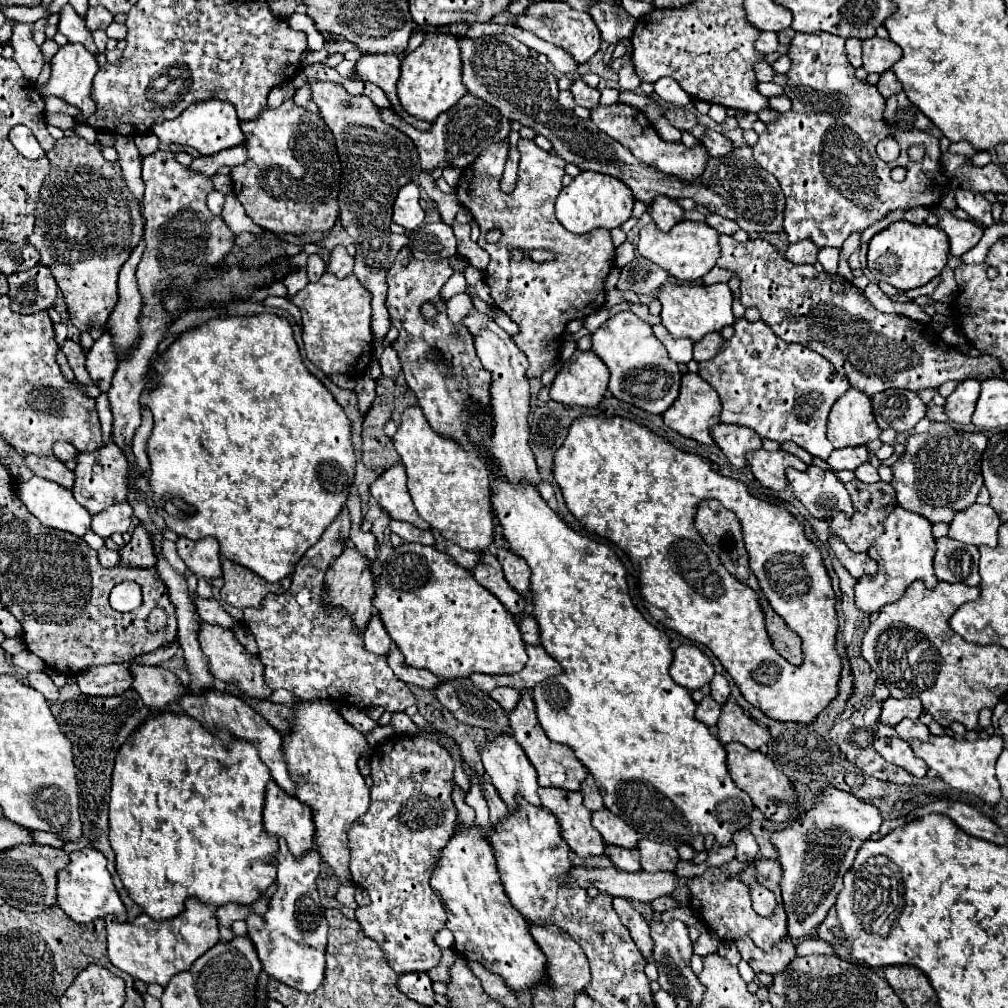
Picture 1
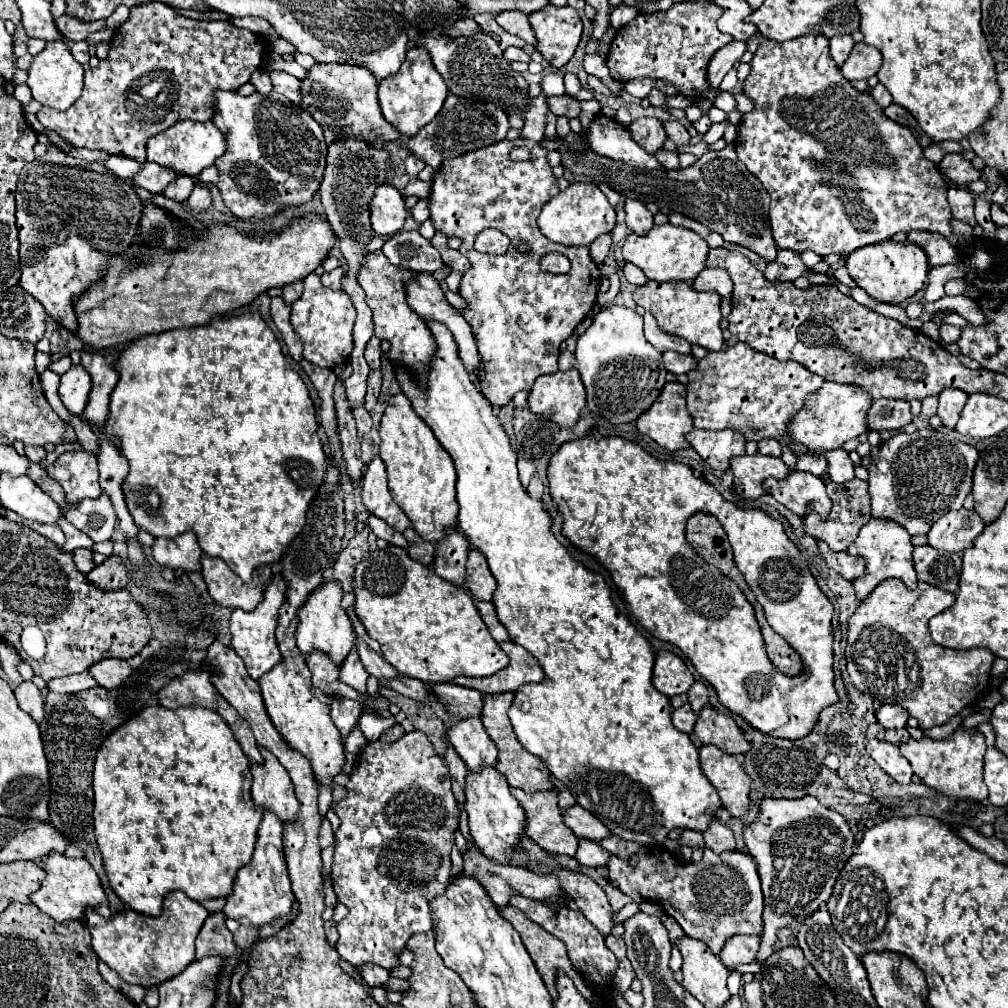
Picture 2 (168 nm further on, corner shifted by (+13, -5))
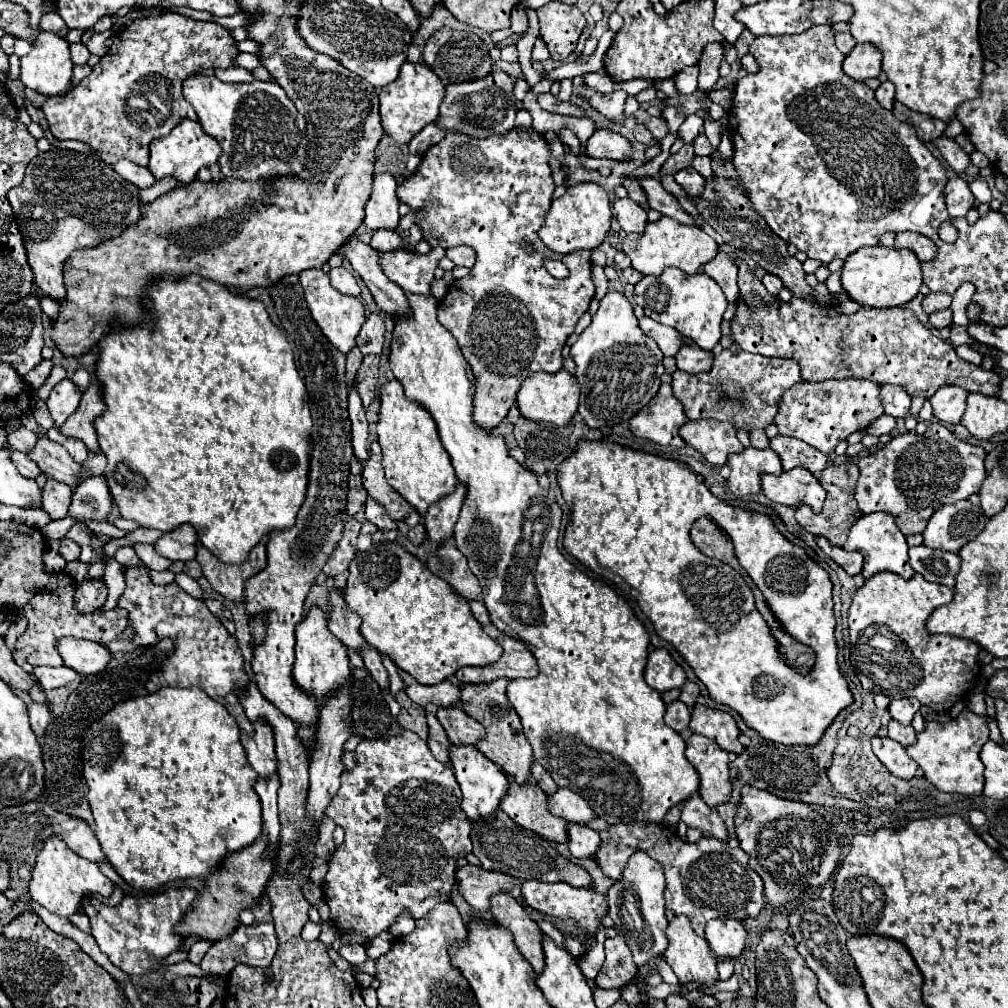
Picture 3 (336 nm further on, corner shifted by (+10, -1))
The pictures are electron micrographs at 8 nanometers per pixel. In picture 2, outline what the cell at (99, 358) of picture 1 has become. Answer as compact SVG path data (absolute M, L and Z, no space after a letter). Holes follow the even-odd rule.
M72 366L66 374L60 378L58 396L68 412L82 414L84 406L88 404L88 392L92 388L90 376L82 366Z

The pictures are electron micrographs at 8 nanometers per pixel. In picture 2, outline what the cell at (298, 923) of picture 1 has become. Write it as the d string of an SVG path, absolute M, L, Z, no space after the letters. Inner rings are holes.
M264 812L264 818L258 828L254 856L250 864L238 870L238 882L232 894L226 898L224 914L228 918L238 920L242 926L262 928L270 920L288 914L292 904L294 904L294 894L290 888L290 878L288 878L286 860L282 852L282 824L280 820L276 820L276 816L272 816L272 812Z

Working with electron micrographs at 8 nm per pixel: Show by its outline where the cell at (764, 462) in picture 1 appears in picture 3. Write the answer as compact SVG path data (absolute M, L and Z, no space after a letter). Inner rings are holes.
M753 446L745 448L739 454L731 454L727 460L731 476L727 480L729 490L735 496L747 496L761 492L761 474L781 474L783 466L779 456L767 450L757 450Z

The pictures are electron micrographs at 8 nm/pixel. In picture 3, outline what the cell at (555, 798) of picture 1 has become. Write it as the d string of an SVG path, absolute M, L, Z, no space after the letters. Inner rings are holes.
M531 778L525 786L509 782L509 792L503 798L501 810L519 826L551 840L567 844L567 822L547 810L547 794Z

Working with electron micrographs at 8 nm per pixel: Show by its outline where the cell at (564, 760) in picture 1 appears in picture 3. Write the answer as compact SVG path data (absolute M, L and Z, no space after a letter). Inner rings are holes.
M493 680L491 684L463 684L461 686L461 708L475 720L479 720L485 730L487 736L485 740L479 740L477 748L495 764L499 764L509 776L513 776L519 784L527 784L527 780L531 778L531 766L533 766L533 748L527 742L523 728L521 728L521 720L519 716L513 712L507 696L505 696L505 688L507 688L509 680Z

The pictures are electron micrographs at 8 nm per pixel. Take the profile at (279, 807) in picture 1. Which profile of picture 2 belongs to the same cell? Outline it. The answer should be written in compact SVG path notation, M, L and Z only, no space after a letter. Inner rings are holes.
M260 748L260 754L264 762L250 764L254 802L274 812L282 822L294 820L298 816L298 800L288 772L266 748Z

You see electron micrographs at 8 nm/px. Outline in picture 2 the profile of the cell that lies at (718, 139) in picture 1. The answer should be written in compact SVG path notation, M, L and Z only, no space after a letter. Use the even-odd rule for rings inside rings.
M672 120L672 122L664 122L664 130L666 130L666 136L676 144L676 146L688 146L688 132L686 128L678 122L678 120Z

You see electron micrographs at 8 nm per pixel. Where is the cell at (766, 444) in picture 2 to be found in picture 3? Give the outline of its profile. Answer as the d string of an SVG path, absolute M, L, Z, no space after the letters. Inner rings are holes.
M751 430L749 438L751 438L751 446L755 446L755 448L769 448L769 438L767 438L765 430Z

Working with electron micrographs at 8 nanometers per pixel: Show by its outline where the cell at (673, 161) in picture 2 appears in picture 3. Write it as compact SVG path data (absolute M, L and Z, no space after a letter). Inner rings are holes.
M683 168L675 174L677 184L681 184L683 190L687 190L693 196L699 196L703 190L703 176L699 172L695 172L693 168Z

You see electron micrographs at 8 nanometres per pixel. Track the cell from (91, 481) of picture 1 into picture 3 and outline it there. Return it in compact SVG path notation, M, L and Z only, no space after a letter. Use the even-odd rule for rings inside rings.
M39 438L35 448L27 454L49 478L69 484L71 488L77 488L83 480L83 464L75 462L71 454L57 442L51 442L49 438Z

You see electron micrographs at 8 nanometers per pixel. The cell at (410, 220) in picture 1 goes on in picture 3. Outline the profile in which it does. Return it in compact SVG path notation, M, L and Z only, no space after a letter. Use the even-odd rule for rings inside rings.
M377 174L373 178L373 192L365 206L365 226L375 230L397 230L399 226L399 198L397 180L391 174Z

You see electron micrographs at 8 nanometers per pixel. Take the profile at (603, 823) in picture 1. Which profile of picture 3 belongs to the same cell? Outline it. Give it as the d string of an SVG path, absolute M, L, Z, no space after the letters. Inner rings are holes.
M559 788L555 796L549 796L549 812L575 824L589 824L595 820L595 812L591 812L587 802L567 788Z

